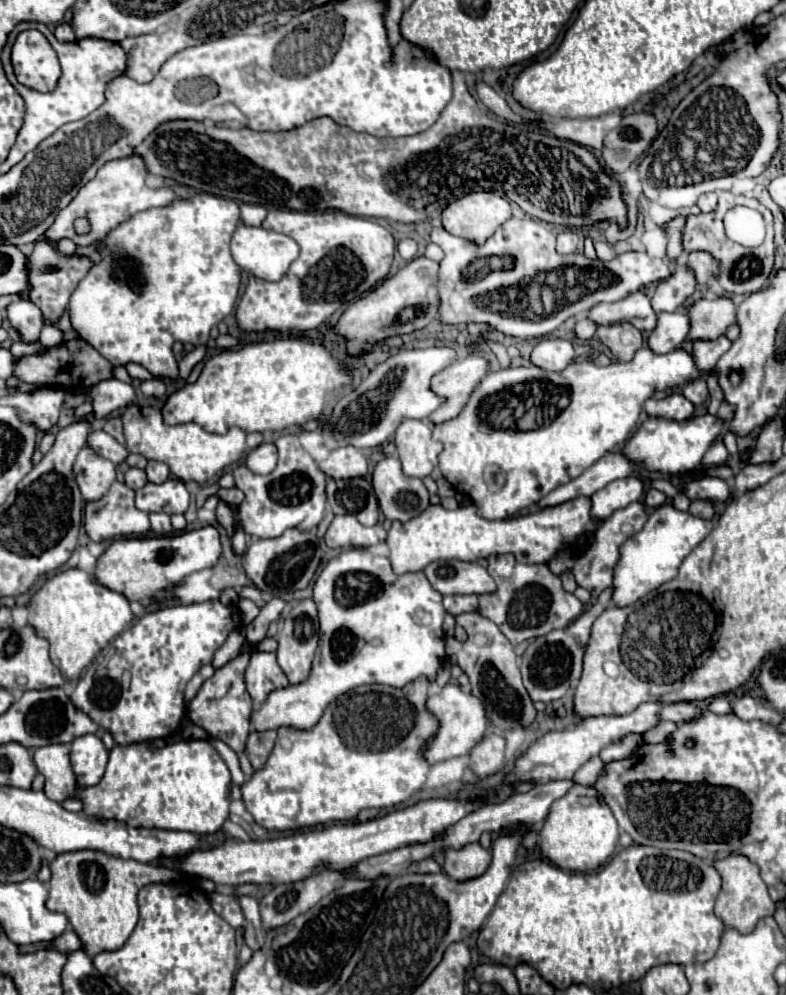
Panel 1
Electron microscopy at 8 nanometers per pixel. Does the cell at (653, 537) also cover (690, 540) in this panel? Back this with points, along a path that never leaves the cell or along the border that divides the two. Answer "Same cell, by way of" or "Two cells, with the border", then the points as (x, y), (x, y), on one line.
Same cell, by way of (694, 534)

